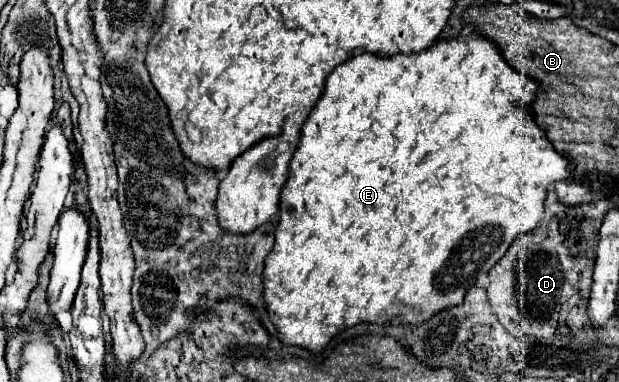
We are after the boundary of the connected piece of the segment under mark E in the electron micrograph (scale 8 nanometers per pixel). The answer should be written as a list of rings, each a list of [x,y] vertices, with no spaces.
[[[474,33],[466,39],[438,41],[420,53],[384,59],[366,53],[338,65],[326,79],[324,93],[300,129],[300,141],[280,195],[280,215],[274,231],[276,245],[266,255],[264,263],[264,303],[270,321],[278,329],[278,339],[284,345],[298,345],[318,355],[336,333],[358,323],[418,327],[436,313],[460,305],[466,291],[476,283],[476,277],[488,273],[518,235],[532,231],[538,225],[544,215],[546,187],[568,177],[566,159],[554,151],[550,141],[546,141],[546,133],[534,123],[532,113],[526,113],[516,105],[534,101],[536,89],[532,79],[522,77],[522,73],[510,69],[510,65],[498,57],[498,49],[494,49],[490,41],[474,37]]]

